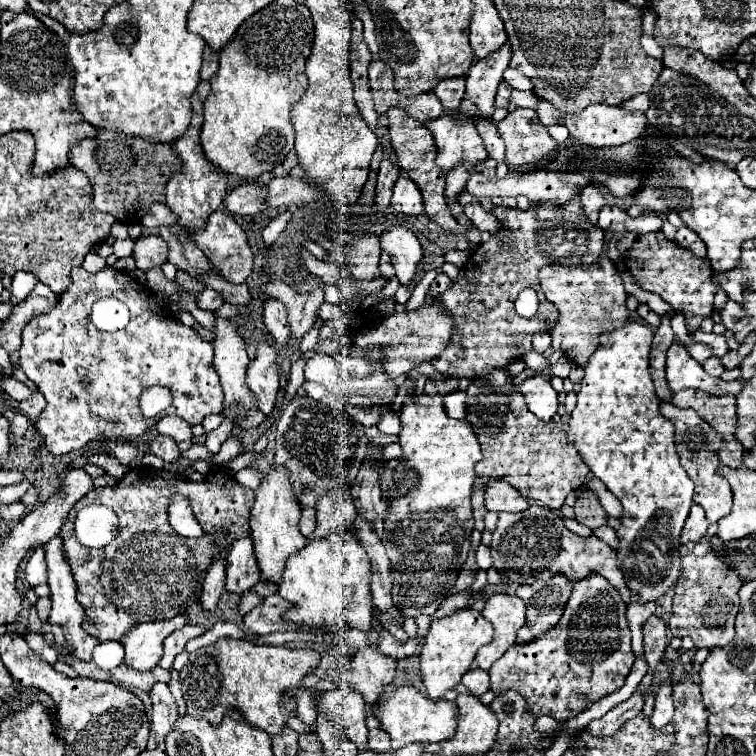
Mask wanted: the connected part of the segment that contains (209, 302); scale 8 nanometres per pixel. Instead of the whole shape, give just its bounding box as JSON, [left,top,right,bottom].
[197,296,227,310]

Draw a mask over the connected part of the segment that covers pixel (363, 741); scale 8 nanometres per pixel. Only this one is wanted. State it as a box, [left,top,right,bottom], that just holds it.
[321,688,369,748]

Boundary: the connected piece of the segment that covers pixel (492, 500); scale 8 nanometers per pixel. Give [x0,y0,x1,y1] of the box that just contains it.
[485,482,529,512]

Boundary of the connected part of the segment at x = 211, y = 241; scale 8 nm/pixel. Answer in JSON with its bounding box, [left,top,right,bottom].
[193,212,253,284]

